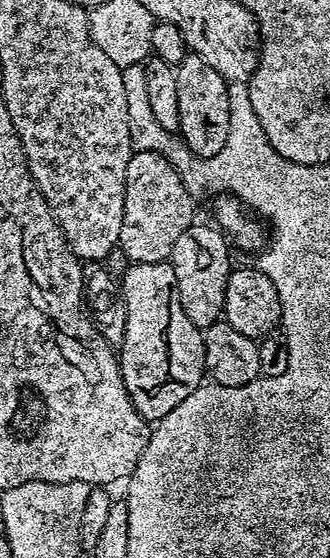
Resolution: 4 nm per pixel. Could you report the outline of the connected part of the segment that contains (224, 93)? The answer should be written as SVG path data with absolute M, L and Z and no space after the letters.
M187 54L181 64L176 65L175 83L179 89L179 136L197 158L214 156L223 150L223 142L227 142L227 124L229 122L229 84L219 74L203 62L203 58Z

